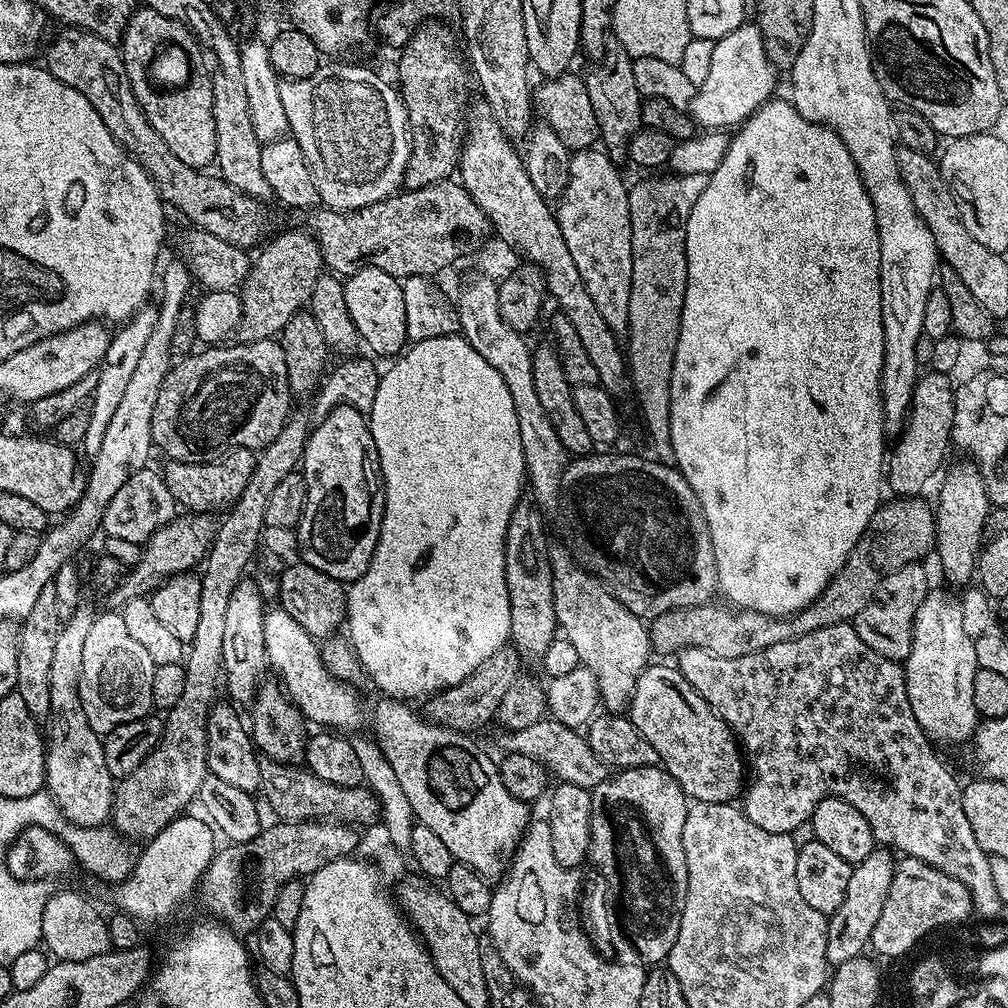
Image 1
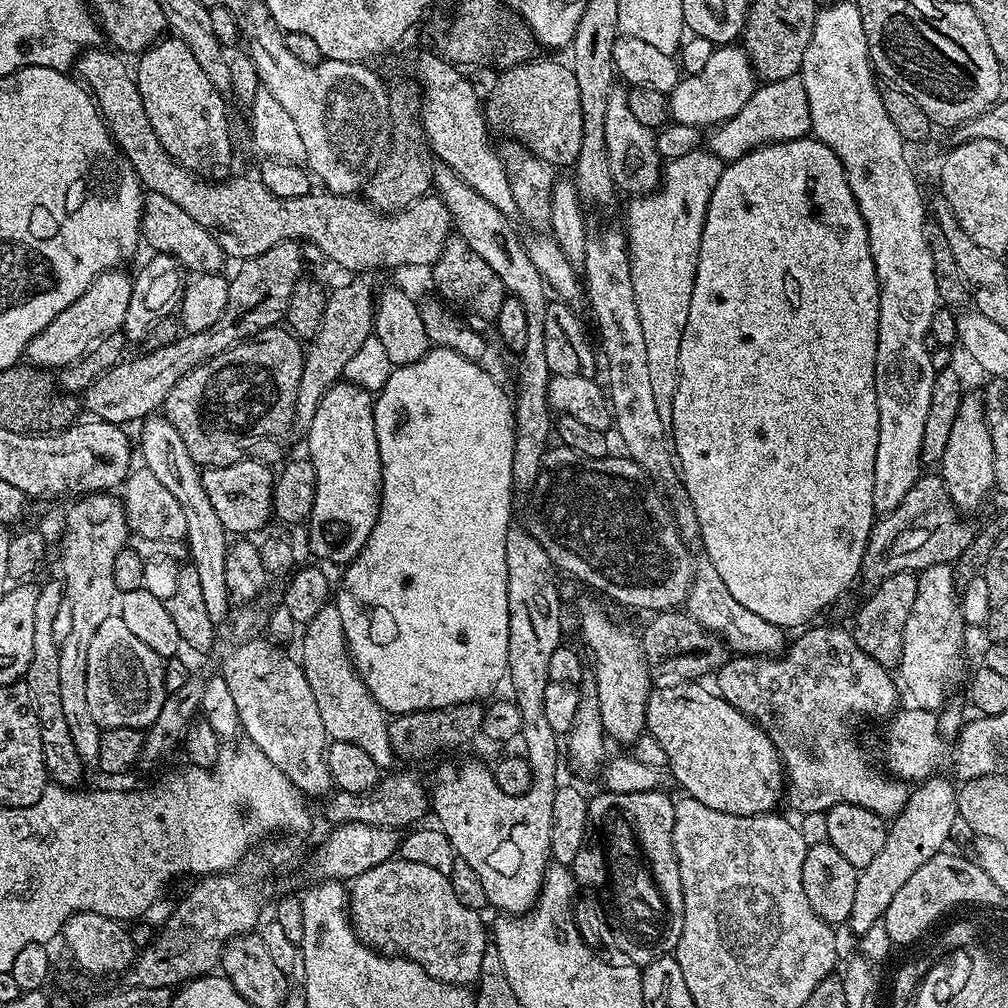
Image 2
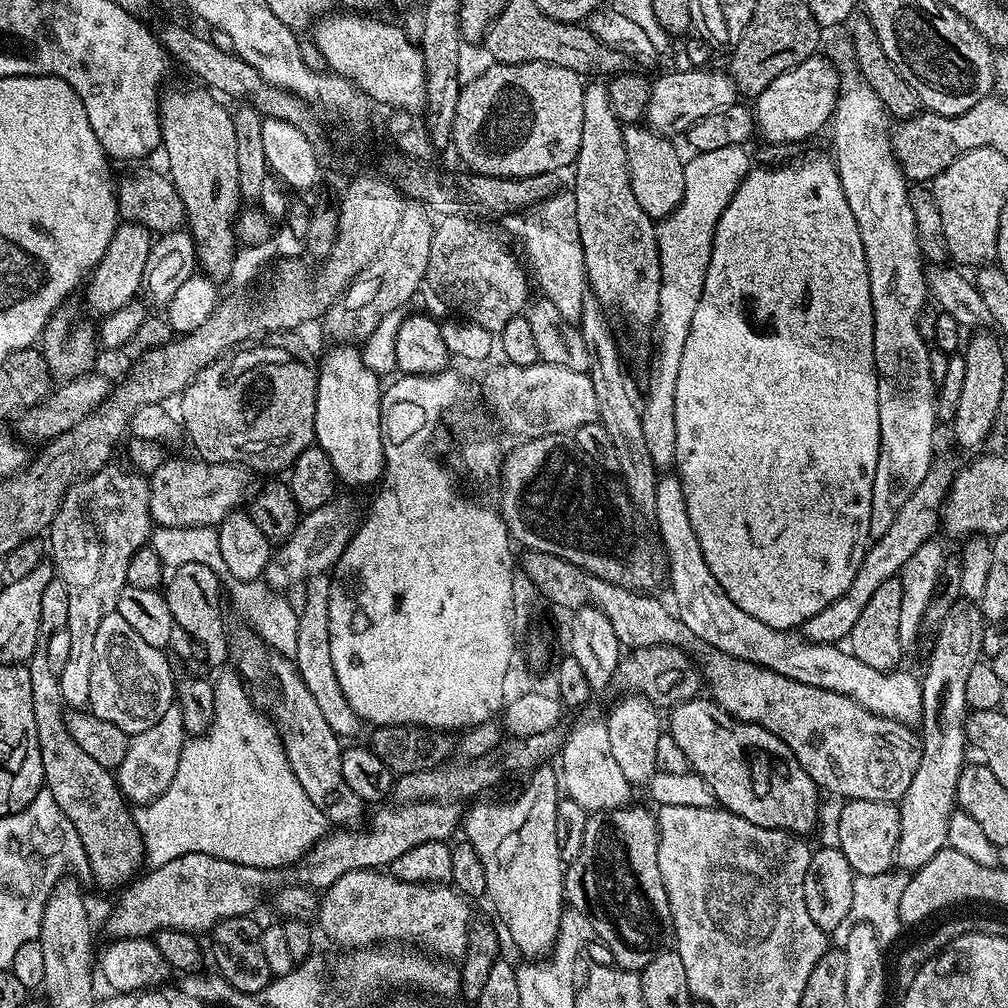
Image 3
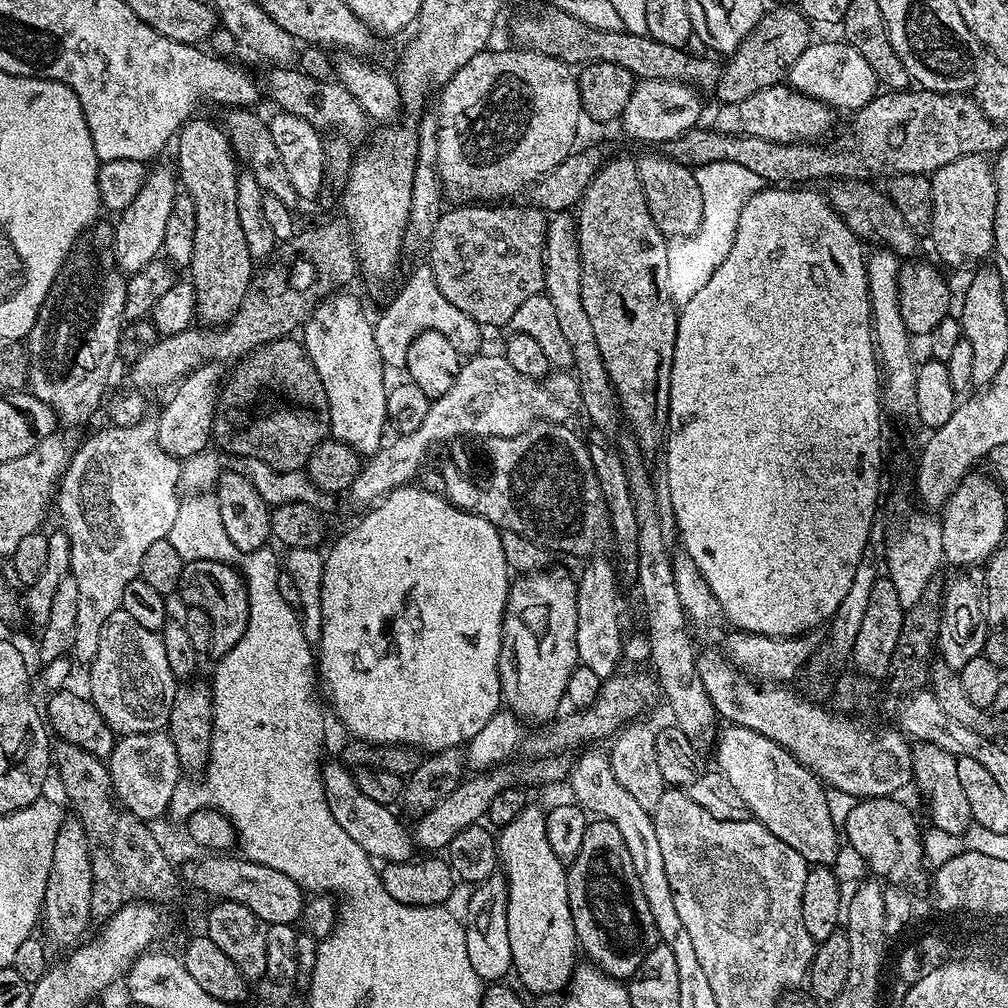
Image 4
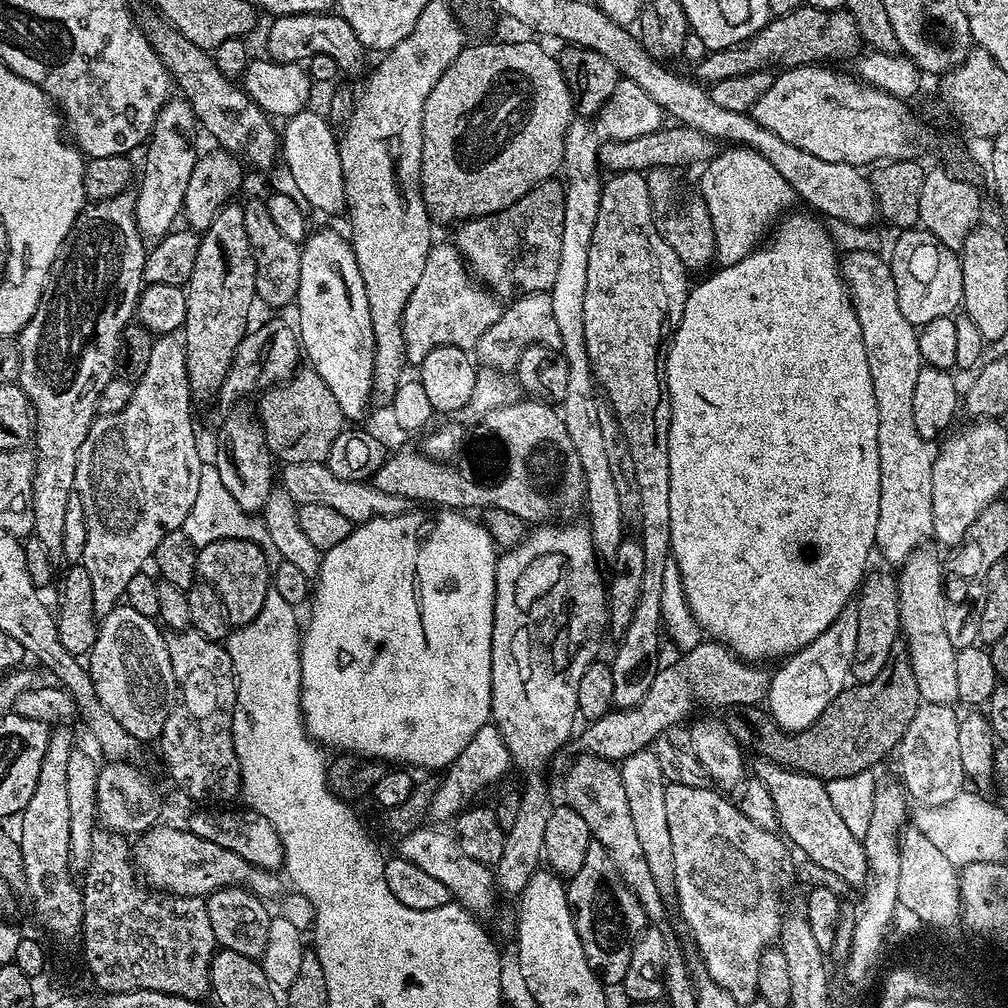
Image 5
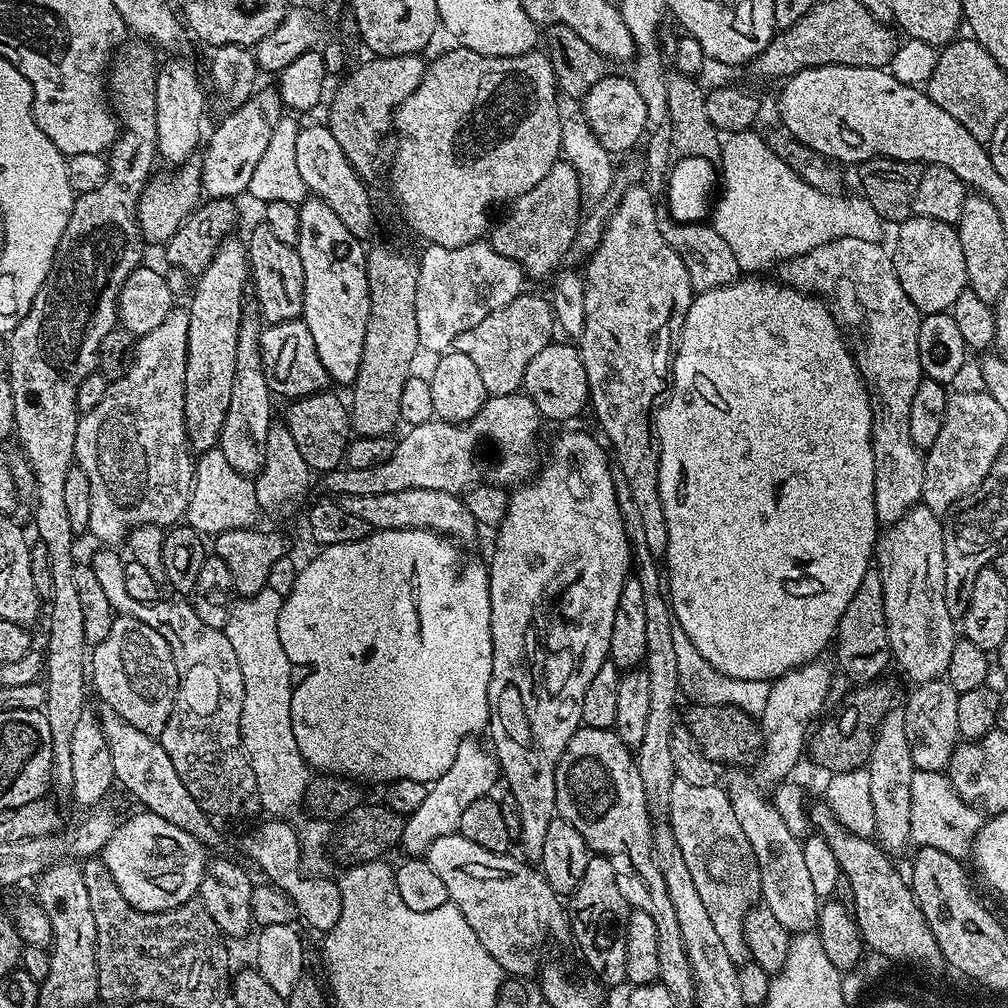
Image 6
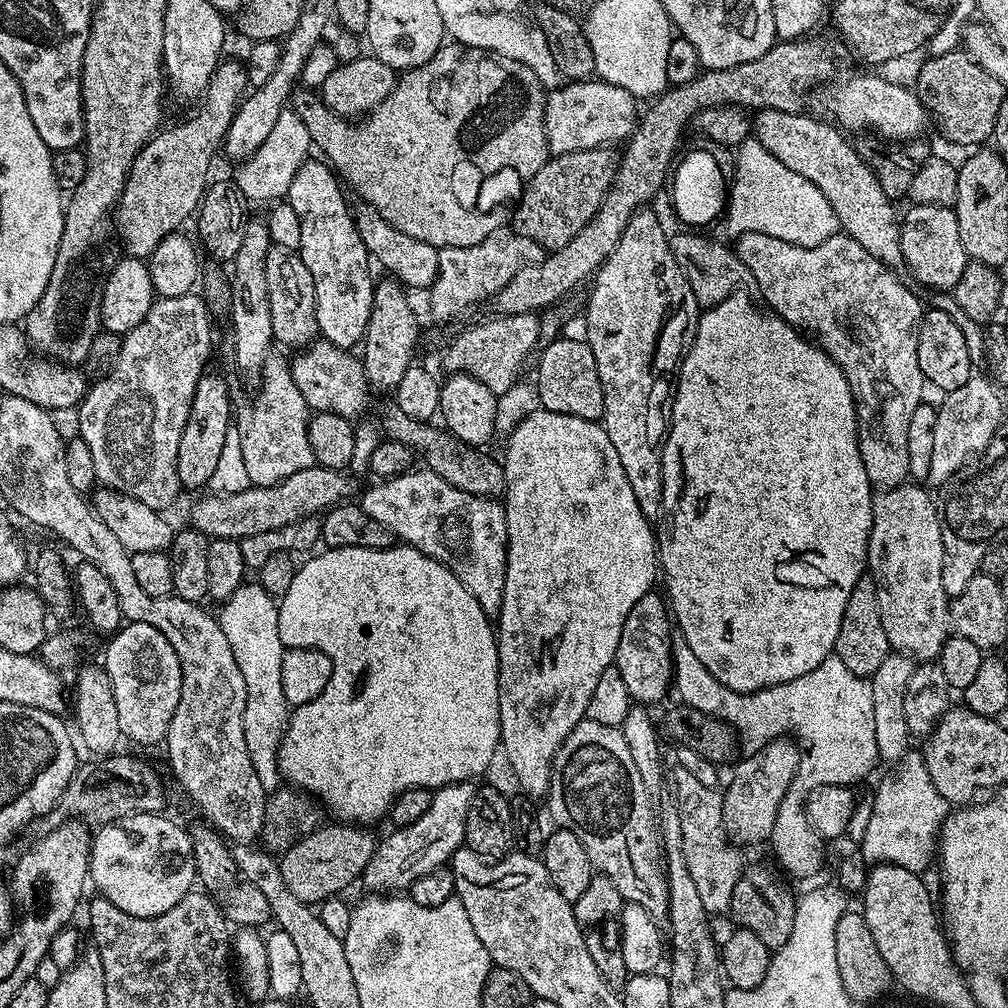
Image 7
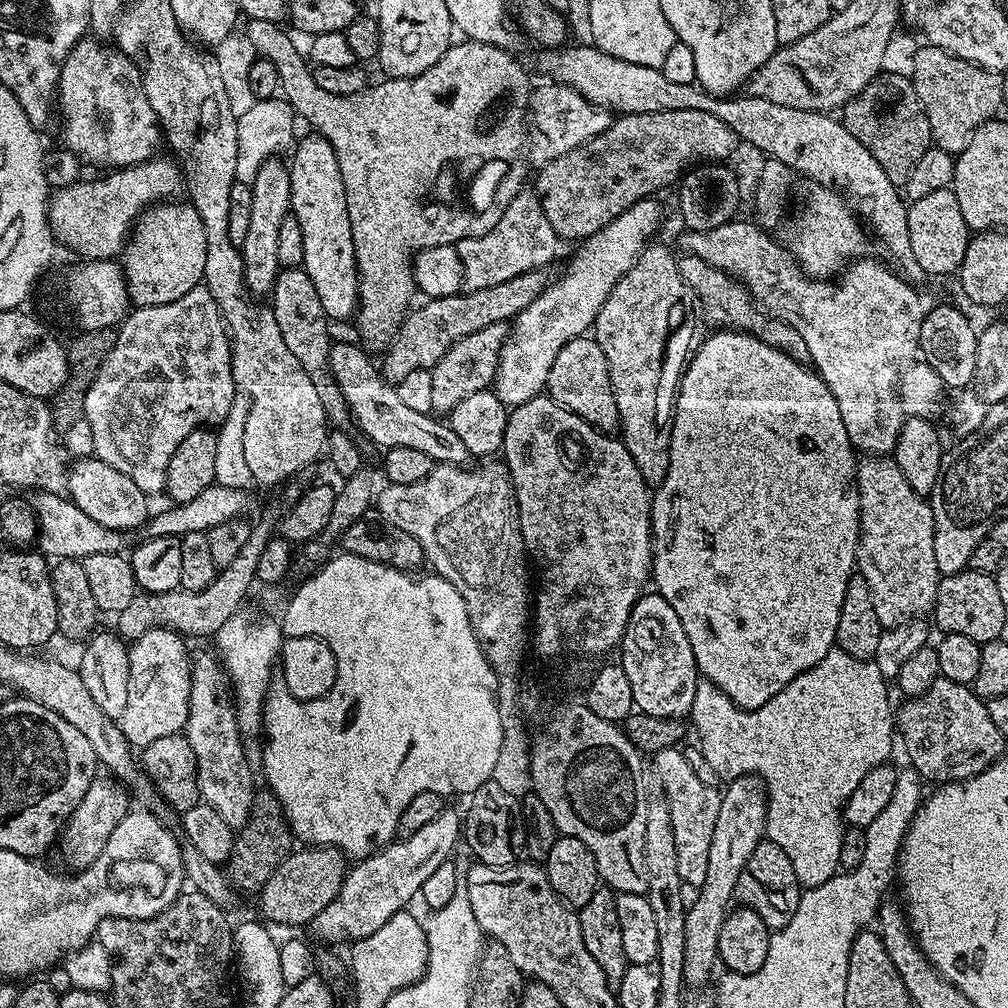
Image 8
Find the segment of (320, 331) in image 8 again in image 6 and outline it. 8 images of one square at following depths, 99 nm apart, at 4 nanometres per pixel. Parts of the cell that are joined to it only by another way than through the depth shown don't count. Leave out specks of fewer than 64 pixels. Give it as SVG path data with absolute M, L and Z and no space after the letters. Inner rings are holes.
M257 224L247 236L246 243L249 273L252 287L256 290L261 319L267 325L299 319L303 315L305 292L305 274L300 255L293 245L279 241L268 224Z

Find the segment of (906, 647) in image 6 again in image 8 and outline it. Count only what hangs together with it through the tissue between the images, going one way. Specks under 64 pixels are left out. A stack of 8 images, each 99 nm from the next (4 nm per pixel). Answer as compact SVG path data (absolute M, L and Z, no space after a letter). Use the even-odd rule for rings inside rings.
M887 456L861 459L856 470L856 485L860 495L860 549L856 551L856 568L858 574L866 578L866 586L870 586L870 598L874 598L881 629L891 630L933 611L936 588L942 579L938 562L934 562L934 514L931 503L912 489L895 459Z

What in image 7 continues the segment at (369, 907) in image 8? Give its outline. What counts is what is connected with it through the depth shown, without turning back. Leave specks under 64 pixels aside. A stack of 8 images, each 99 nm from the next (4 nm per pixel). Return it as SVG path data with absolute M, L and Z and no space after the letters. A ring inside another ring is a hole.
M468 782L447 784L445 788L435 789L430 810L426 810L418 822L392 830L385 840L381 839L377 843L376 852L364 871L362 884L376 894L396 894L411 889L412 883L422 874L430 874L430 870L445 867L465 843L464 823L473 791L473 785Z

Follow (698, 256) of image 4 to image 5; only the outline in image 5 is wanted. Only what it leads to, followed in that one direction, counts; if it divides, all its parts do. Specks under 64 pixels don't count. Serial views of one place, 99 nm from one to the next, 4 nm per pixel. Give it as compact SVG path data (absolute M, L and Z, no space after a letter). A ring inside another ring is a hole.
M743 146L725 148L725 152L717 151L715 156L703 165L704 173L700 176L698 187L713 220L716 239L715 263L720 266L738 262L761 247L773 225L789 211L787 208L798 200L789 182L778 174L778 170L762 154Z

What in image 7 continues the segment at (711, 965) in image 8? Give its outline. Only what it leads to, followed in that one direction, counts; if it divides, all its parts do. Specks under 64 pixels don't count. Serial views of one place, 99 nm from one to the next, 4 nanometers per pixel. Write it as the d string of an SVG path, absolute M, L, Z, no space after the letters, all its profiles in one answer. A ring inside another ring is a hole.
M786 736L776 737L770 743L764 744L758 751L745 755L746 758L735 766L728 786L722 792L722 820L729 839L742 846L744 846L743 844L756 844L762 841L765 843L771 839L778 806L781 805L782 798L788 792L800 767L800 753L799 745L795 741Z

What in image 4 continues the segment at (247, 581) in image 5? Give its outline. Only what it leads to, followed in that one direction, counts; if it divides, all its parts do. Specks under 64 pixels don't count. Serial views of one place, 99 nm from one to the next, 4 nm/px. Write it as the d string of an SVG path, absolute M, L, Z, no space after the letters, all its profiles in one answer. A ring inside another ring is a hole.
M194 561L185 563L182 578L178 589L178 596L185 600L185 605L192 606L197 603L196 592L200 595L199 607L208 611L214 630L214 642L211 655L219 658L234 650L238 646L238 638L246 634L246 626L250 618L250 602L248 601L248 587L244 584L244 577L234 570L231 563L222 561Z

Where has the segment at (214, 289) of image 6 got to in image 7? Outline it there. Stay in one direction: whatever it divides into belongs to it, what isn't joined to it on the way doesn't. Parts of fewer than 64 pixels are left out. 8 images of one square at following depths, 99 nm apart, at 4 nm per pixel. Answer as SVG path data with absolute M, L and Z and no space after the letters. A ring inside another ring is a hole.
M205 374L200 377L194 390L190 414L182 430L182 442L178 442L178 466L176 473L180 479L181 489L204 488L217 469L222 446L232 420L232 404L228 401L228 384L220 376Z

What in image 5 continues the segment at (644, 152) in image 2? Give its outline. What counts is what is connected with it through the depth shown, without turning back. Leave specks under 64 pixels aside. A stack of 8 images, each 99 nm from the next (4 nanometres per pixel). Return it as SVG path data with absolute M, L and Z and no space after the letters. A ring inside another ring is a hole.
M653 169L645 177L650 194L656 228L662 238L678 254L685 269L693 273L703 273L709 263L716 259L716 239L714 238L713 220L710 218L709 208L699 193L693 194L684 188L669 169Z

